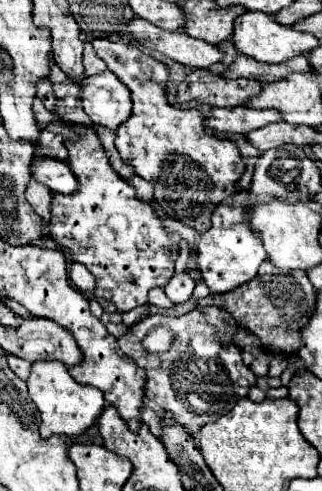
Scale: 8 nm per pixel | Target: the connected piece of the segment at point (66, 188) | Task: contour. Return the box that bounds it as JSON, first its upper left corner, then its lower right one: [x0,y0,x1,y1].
[32,155,78,195]

